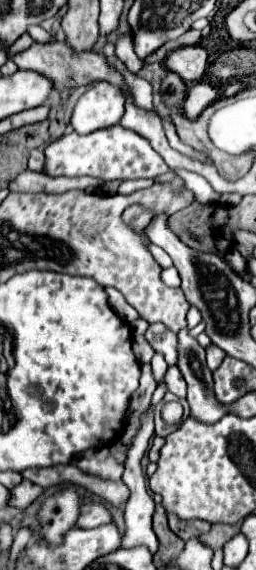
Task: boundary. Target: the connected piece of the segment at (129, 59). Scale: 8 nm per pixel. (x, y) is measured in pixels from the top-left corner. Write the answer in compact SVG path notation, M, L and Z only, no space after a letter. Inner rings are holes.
M130 33L121 35L115 48L117 48L117 58L119 58L133 74L137 74L139 68L141 68L141 60L133 54L132 35Z

